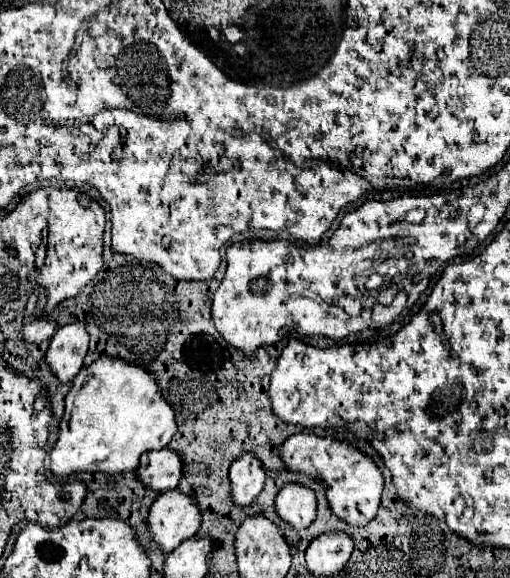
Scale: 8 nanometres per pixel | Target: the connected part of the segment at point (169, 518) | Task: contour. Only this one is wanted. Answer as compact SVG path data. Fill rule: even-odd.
M178 490L160 494L150 506L148 532L162 554L170 554L178 544L192 538L198 526L200 510L194 506L194 498L182 496Z

